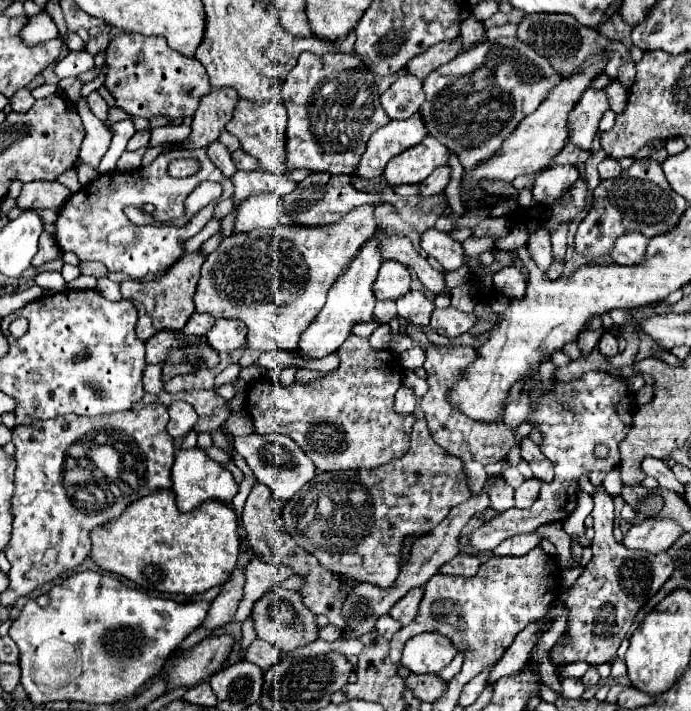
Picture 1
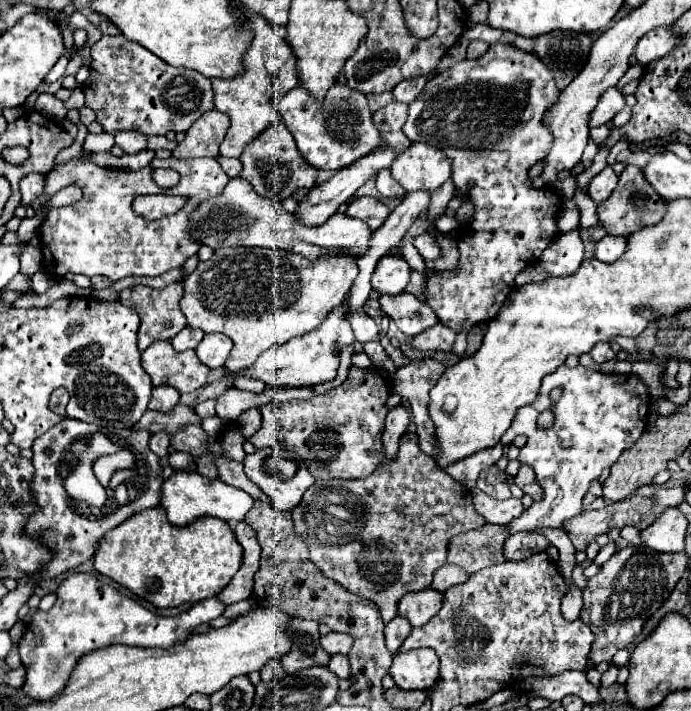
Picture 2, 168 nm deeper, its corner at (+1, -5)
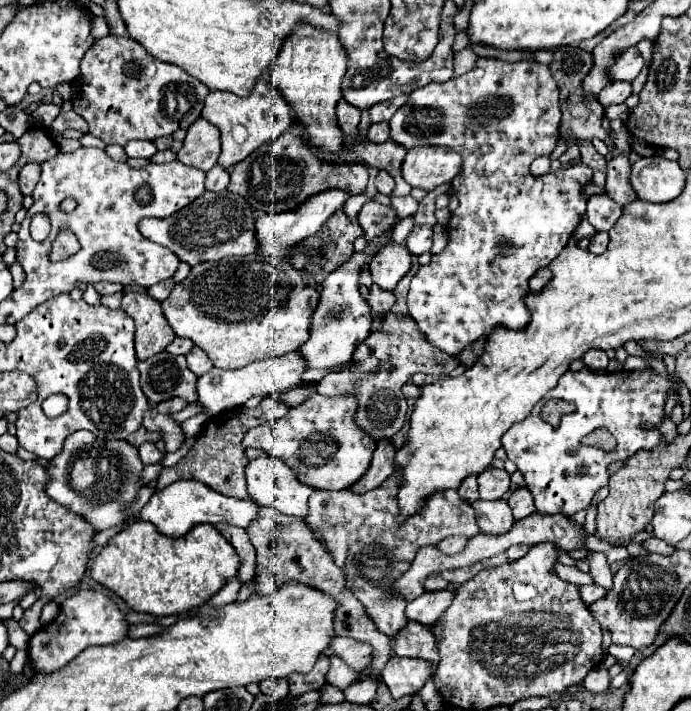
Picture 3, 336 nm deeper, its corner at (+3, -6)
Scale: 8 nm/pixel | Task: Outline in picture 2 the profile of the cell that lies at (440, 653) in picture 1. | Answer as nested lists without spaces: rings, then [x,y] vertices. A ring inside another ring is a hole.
[[[414,649],[414,651],[398,651],[394,655],[390,675],[398,689],[422,689],[428,691],[438,679],[440,659],[432,649]]]

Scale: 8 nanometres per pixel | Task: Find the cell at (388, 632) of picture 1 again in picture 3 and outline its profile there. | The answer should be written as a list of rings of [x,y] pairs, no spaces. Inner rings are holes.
[[[408,620],[408,624],[392,638],[392,650],[396,656],[412,656],[412,658],[424,658],[438,662],[438,654],[434,650],[434,636],[428,626],[422,626],[414,620]]]

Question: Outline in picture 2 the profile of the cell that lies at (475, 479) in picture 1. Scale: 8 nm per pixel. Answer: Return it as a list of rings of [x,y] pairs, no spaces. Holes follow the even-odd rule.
[[[472,489],[472,503],[474,509],[486,519],[486,523],[494,525],[510,525],[524,511],[520,499],[510,497],[508,501],[496,501],[486,493],[480,493],[480,489]]]

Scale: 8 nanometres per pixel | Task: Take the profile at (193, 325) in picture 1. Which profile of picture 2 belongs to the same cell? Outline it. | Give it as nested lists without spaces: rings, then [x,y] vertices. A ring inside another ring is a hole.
[[[184,329],[184,331],[180,331],[176,337],[172,337],[172,347],[176,349],[176,351],[186,351],[186,349],[196,349],[196,345],[202,341],[202,337],[204,337],[204,333],[200,333],[198,329],[194,331],[194,329]]]

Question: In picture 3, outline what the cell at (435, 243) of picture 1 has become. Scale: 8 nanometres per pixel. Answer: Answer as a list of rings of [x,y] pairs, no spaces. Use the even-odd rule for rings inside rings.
[[[414,226],[408,240],[406,240],[406,248],[416,256],[420,256],[424,252],[430,252],[430,248],[432,248],[432,228]]]

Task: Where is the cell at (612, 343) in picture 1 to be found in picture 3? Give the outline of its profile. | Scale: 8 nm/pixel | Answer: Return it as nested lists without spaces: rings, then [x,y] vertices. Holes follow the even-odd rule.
[[[588,350],[588,352],[582,356],[582,362],[584,362],[588,368],[604,370],[604,368],[608,366],[608,356],[606,356],[606,352],[602,352],[602,350]]]

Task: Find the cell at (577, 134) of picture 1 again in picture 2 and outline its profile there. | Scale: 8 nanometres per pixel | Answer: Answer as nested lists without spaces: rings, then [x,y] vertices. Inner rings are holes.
[[[616,87],[608,89],[608,91],[600,97],[600,101],[598,101],[598,105],[596,105],[594,113],[592,113],[590,127],[598,127],[598,125],[610,123],[612,117],[614,117],[622,107],[624,107],[624,95],[622,95],[622,91],[618,91]]]

